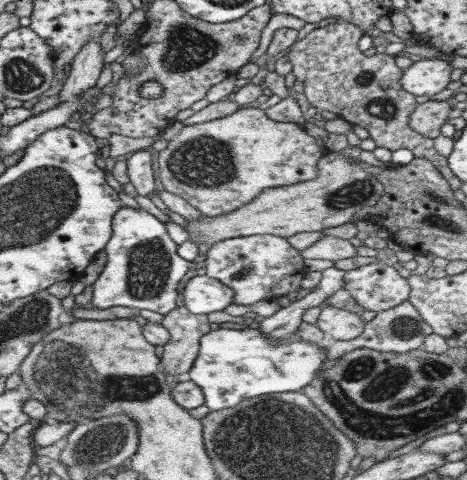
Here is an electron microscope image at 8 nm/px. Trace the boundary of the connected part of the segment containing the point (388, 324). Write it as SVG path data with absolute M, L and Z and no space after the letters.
M407 299L397 307L377 313L371 321L364 325L361 335L347 341L337 340L336 343L333 343L327 351L328 360L339 360L344 354L359 348L373 349L385 354L407 354L414 351L414 349L423 350L425 337L431 334L432 331L433 328L425 323L425 320Z

